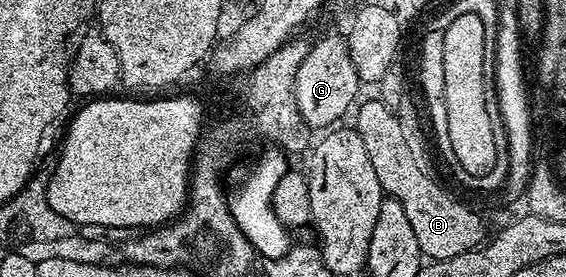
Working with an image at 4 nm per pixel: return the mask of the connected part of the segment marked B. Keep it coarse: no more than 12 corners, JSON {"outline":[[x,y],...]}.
{"outline":[[399,113],[353,127],[431,261],[483,244],[484,218],[423,173]]}

